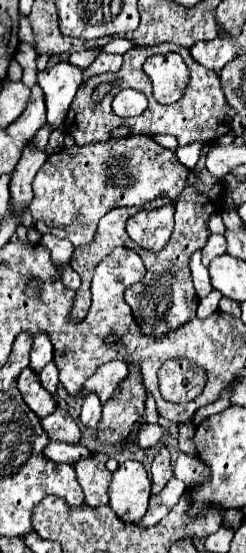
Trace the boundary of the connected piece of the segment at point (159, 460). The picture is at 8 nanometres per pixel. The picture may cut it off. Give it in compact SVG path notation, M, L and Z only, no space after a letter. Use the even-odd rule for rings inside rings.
M160 445L160 451L156 453L150 469L150 479L152 479L152 493L158 493L168 479L172 477L172 465L170 465L170 451L166 445Z

